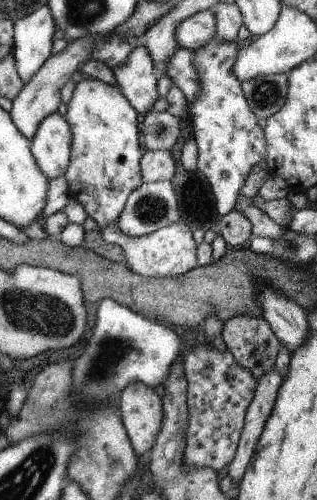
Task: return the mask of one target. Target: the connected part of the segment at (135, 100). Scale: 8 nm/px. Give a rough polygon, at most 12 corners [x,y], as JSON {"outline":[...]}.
{"outline":[[144,46],[113,73],[143,116],[160,100],[160,80]]}

